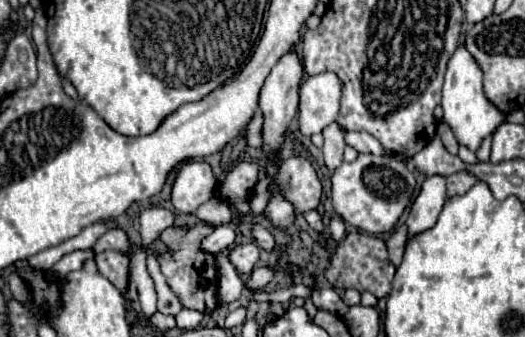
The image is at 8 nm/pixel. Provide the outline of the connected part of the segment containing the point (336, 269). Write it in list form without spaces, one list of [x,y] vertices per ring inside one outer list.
[[[348,232],[344,240],[338,244],[334,256],[330,258],[330,266],[324,270],[324,278],[340,290],[356,288],[358,292],[372,292],[376,298],[384,298],[390,294],[392,278],[394,278],[394,264],[388,258],[386,242],[378,236],[366,234],[366,232]]]

